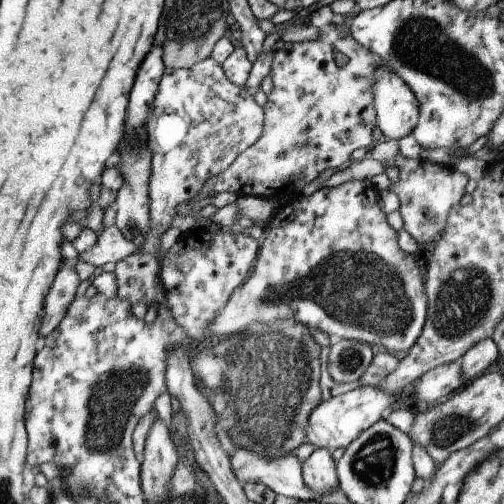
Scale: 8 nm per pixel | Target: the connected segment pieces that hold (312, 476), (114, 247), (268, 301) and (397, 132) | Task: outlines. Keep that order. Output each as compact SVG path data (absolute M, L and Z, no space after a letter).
M317 449L303 462L301 471L305 485L320 496L339 487L338 472L332 454L326 449Z
M116 225L108 226L97 235L92 248L78 251L80 262L90 263L99 271L104 264L118 264L120 260L136 254L140 247L126 240Z
M350 180L338 186L328 188L322 187L310 196L302 197L292 204L277 207L270 219L264 224L264 235L259 243L259 250L255 260L255 268L251 271L248 280L234 290L228 304L224 306L224 310L212 320L210 324L210 339L226 340L238 332L246 330L248 327L258 322L259 324L276 323L295 319L298 323L308 326L310 329L318 329L326 332L332 339L354 339L355 341L366 343L374 346L382 346L386 348L390 354L394 352L408 352L414 344L424 328L426 315L428 312L428 298L426 290L423 288L422 274L418 253L405 253L398 244L397 232L388 224L386 213L378 206L380 191L372 185L369 180Z
M378 65L374 74L374 106L384 139L399 141L411 134L419 119L419 102L413 90L390 68Z

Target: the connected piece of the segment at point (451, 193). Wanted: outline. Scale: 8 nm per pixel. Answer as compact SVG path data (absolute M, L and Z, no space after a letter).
M401 152L396 156L393 165L398 167L400 178L398 182L391 185L389 190L395 192L399 198L399 210L402 214L404 230L416 240L418 245L431 244L435 247L440 242L442 232L446 228L450 208L462 204L463 196L466 194L468 176L456 171L450 165L433 164L422 158L409 159L402 156Z

